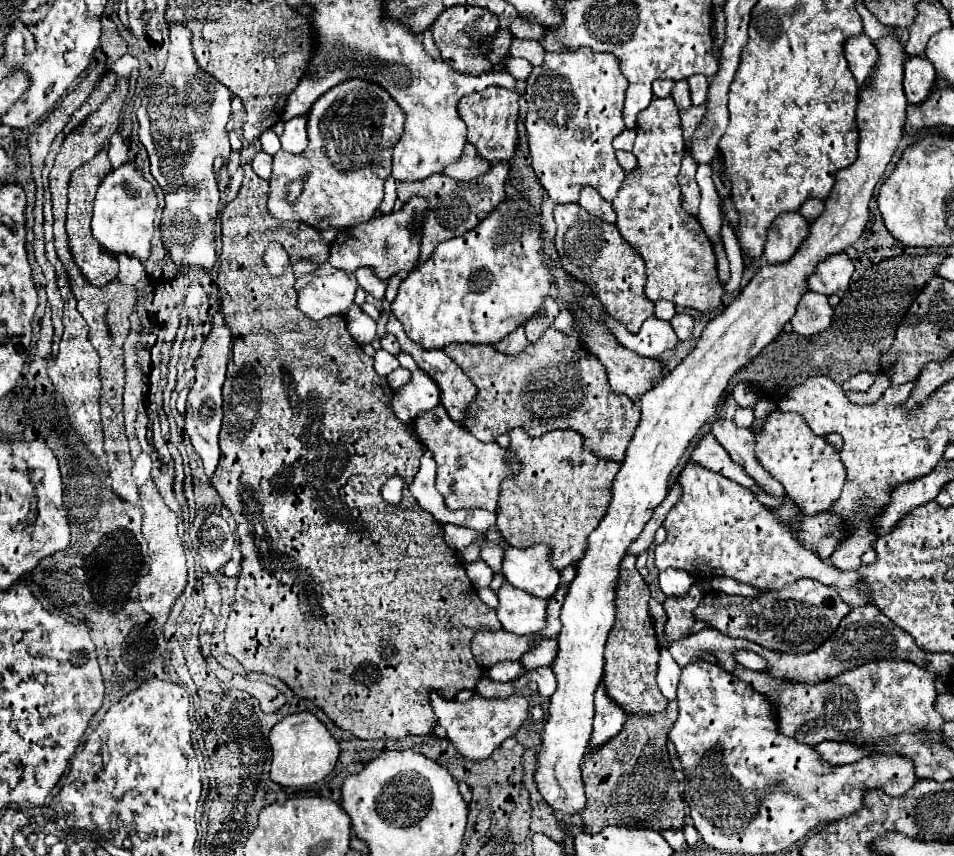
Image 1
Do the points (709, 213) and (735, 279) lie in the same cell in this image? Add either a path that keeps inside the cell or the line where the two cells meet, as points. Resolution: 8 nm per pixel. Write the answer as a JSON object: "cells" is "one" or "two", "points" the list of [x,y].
{"cells":"two","points":[[720,202],[720,208],[723,212],[723,226],[721,229],[721,235],[725,246],[727,258],[730,264],[730,279],[725,285],[723,285]]}

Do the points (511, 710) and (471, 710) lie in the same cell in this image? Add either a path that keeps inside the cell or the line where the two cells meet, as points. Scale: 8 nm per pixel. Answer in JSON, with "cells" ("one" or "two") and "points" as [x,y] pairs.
{"cells":"one","points":[[498,706]]}

